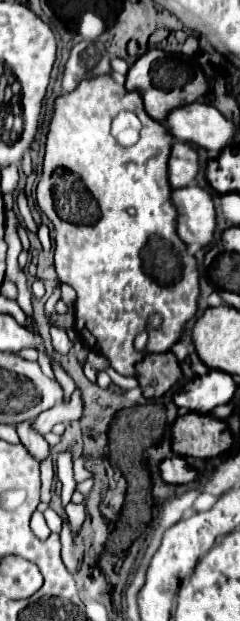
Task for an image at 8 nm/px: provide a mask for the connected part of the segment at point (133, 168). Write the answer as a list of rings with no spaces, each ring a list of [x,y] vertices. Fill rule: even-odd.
[[[112,74],[82,80],[72,92],[54,100],[36,202],[56,230],[54,266],[58,280],[76,290],[74,330],[90,350],[106,356],[122,376],[134,376],[134,366],[144,354],[166,352],[180,338],[184,324],[196,312],[200,294],[196,260],[184,252],[182,240],[174,234],[174,222],[170,222],[174,218],[174,210],[170,210],[172,188],[166,182],[170,140],[166,128],[146,114],[142,98],[124,90]],[[122,110],[132,110],[142,122],[142,136],[130,148],[120,146],[110,134],[112,118]],[[96,202],[100,220],[94,224]],[[158,242],[166,242],[178,260],[164,266],[164,260],[156,256]],[[146,266],[164,266],[164,278],[158,278],[160,272],[156,270],[148,272]],[[152,312],[162,314],[164,320],[160,328],[148,332],[146,350],[138,352],[134,338],[146,330],[146,318]]]

